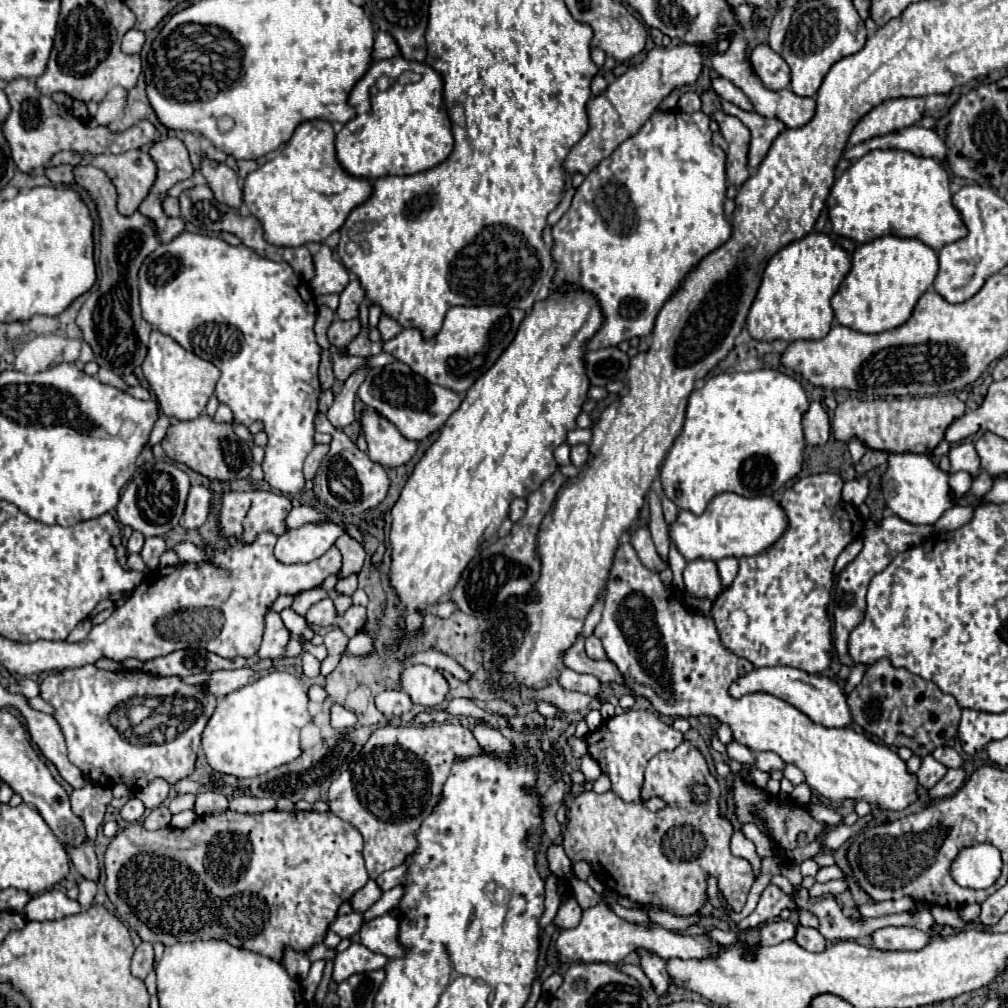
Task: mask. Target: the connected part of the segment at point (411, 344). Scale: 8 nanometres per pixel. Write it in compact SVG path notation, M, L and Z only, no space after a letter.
M453 306L435 338L423 338L417 328L403 328L397 338L383 342L383 352L407 364L415 374L421 374L431 384L445 386L457 394L465 394L471 384L485 374L505 348L513 342L525 312L505 306Z

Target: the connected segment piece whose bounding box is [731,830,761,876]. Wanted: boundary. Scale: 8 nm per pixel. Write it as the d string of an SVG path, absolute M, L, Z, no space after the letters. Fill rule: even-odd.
M737 830L737 832L733 834L733 838L731 838L731 852L733 852L735 856L741 856L741 858L749 860L751 866L753 866L753 870L755 870L755 874L759 876L761 858L759 858L759 854L755 852L755 844L753 844L751 840L747 840L741 830Z

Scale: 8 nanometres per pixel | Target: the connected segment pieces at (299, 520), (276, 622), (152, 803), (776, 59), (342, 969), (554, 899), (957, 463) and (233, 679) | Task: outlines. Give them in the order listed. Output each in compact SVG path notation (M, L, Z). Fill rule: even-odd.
M299 506L287 514L285 524L287 524L287 528L299 528L307 522L323 522L323 520L327 520L327 516L323 512L311 508L311 506Z
M269 610L265 618L265 634L259 648L261 660L279 660L285 658L287 644L291 640L291 632L285 628L279 612Z
M155 778L153 782L149 782L145 788L141 788L135 796L145 804L145 808L153 810L157 808L159 804L163 804L163 800L167 798L169 794L169 782L165 782L163 778Z
M759 44L753 48L751 64L753 64L753 72L761 78L761 82L769 90L789 88L791 70L789 70L787 62L777 52L771 50L769 44Z
M351 942L351 946L343 952L337 952L337 956L333 958L333 982L343 982L347 980L351 974L357 972L371 972L371 970L379 970L387 964L387 956L371 952L367 946L359 944L359 942Z
M551 874L547 878L547 884L545 884L545 912L543 916L539 918L539 932L545 932L545 928L551 924L553 916L557 914L559 910L559 894L557 894L557 886L555 886L557 878Z
M961 442L959 446L951 448L949 458L951 458L949 474L955 474L955 472L963 470L963 472L969 472L971 478L977 478L977 474L981 472L977 450L975 450L973 442Z
M251 668L217 670L217 672L211 672L209 680L203 682L201 686L203 686L207 692L215 694L217 698L223 698L223 696L227 696L229 692L243 688L249 678L253 678L253 670L251 670Z

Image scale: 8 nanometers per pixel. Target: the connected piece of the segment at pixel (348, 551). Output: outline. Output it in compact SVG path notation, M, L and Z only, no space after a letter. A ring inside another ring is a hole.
M343 534L335 546L343 554L343 568L341 568L341 578L359 572L361 570L361 544L355 538L349 538L349 534Z

